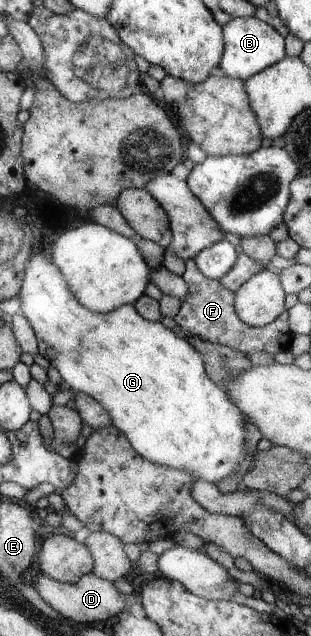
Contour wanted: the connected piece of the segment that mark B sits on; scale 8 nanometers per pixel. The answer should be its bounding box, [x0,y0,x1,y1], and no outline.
[220,17,286,81]

